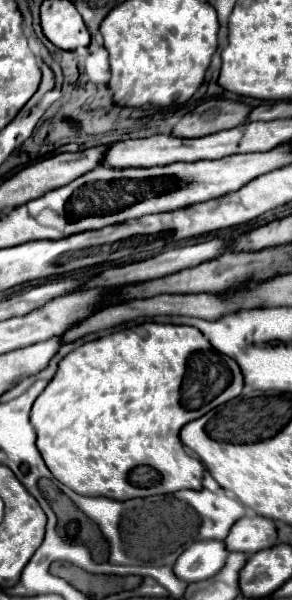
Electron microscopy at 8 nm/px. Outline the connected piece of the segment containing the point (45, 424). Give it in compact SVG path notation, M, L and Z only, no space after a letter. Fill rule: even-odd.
M144 322L132 328L124 328L120 332L102 336L98 340L86 342L80 348L76 348L74 352L70 352L66 358L62 358L62 362L58 364L58 370L54 374L54 378L50 380L48 388L36 398L34 406L32 406L32 414L30 414L30 422L36 428L38 434L38 450L48 466L48 470L54 474L56 480L60 480L62 484L66 484L68 488L72 488L78 494L86 494L86 496L110 496L114 500L130 500L130 498L144 498L144 496L154 496L154 494L170 494L176 490L200 490L202 488L202 474L204 474L204 466L200 460L192 458L190 454L186 454L186 450L180 444L180 430L184 424L204 416L206 412L210 412L216 404L212 404L214 398L222 396L224 392L232 390L234 378L232 378L232 370L226 364L224 356L218 352L214 352L212 344L208 342L208 338L192 326L172 326L172 324L156 324L156 322Z

